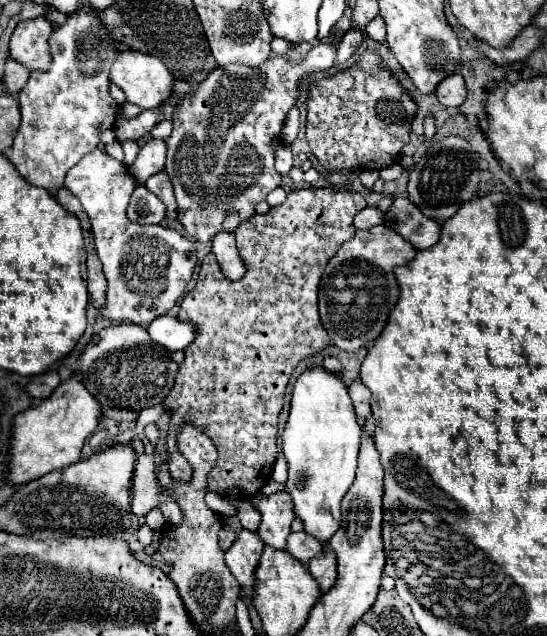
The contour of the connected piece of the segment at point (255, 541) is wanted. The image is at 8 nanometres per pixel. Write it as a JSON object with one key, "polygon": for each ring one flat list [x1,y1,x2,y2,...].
{"polygon":[[242,529,232,547,224,551,226,565,230,567,232,575,240,581,240,585,246,589,246,593,252,597,252,585,254,585,254,565,258,565,258,557,264,549,264,543,256,531]]}

